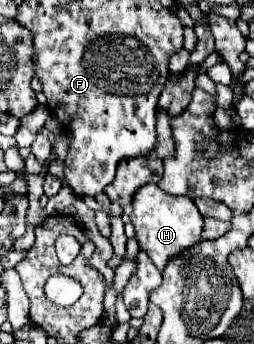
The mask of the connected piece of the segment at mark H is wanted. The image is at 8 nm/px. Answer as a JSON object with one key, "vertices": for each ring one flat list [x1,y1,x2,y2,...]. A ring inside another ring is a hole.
{"vertices":[[150,183,136,191,132,207,134,211,130,215,130,221,136,229,136,241,160,271,164,271,172,257,178,257,180,253,192,249,192,245,198,245,202,241,204,219,196,209,194,201,188,197,168,195,158,185]]}

